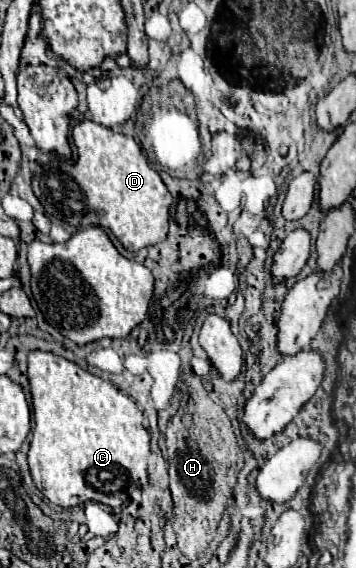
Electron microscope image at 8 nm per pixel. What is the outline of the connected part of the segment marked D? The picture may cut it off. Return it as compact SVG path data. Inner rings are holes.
M91 120L77 122L73 126L71 136L77 148L77 160L67 164L65 168L51 168L51 162L43 164L33 172L31 178L31 190L39 198L49 218L59 220L61 224L73 228L85 228L93 224L111 230L117 236L117 240L123 244L123 248L129 252L137 252L145 246L161 242L167 236L171 194L161 182L161 176L147 164L147 158L143 156L139 144L131 136L113 132L111 128L105 128Z

